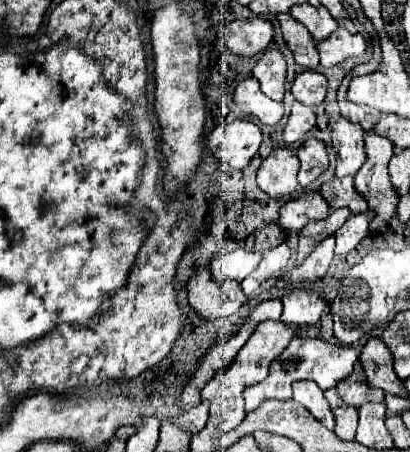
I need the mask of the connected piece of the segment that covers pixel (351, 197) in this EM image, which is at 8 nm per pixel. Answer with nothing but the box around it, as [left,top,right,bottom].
[321,175,367,213]

